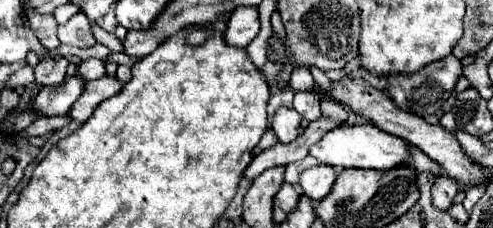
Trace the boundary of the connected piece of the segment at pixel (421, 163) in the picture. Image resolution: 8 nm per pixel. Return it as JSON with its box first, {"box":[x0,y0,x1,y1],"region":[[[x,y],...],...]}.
{"box":[410,145,442,177],"region":[[[410,145],[412,164],[418,173],[426,172],[432,173],[435,177],[438,177],[442,173],[442,168],[437,162],[431,160],[416,146]]]}

